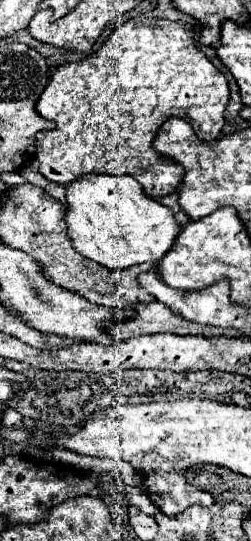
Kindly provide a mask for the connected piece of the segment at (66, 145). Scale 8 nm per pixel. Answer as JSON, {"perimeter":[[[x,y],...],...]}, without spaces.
{"perimeter":[[[136,17],[113,28],[106,43],[96,53],[78,63],[60,65],[36,101],[38,115],[56,123],[54,131],[40,133],[36,141],[36,159],[40,161],[40,173],[58,185],[68,185],[76,181],[76,177],[90,173],[132,175],[142,183],[144,193],[150,199],[176,193],[184,177],[184,169],[160,157],[152,147],[160,125],[168,117],[176,115],[186,119],[200,139],[212,141],[224,127],[224,109],[230,101],[226,77],[204,57],[202,51],[198,51],[194,37],[194,27],[188,23]]]}

